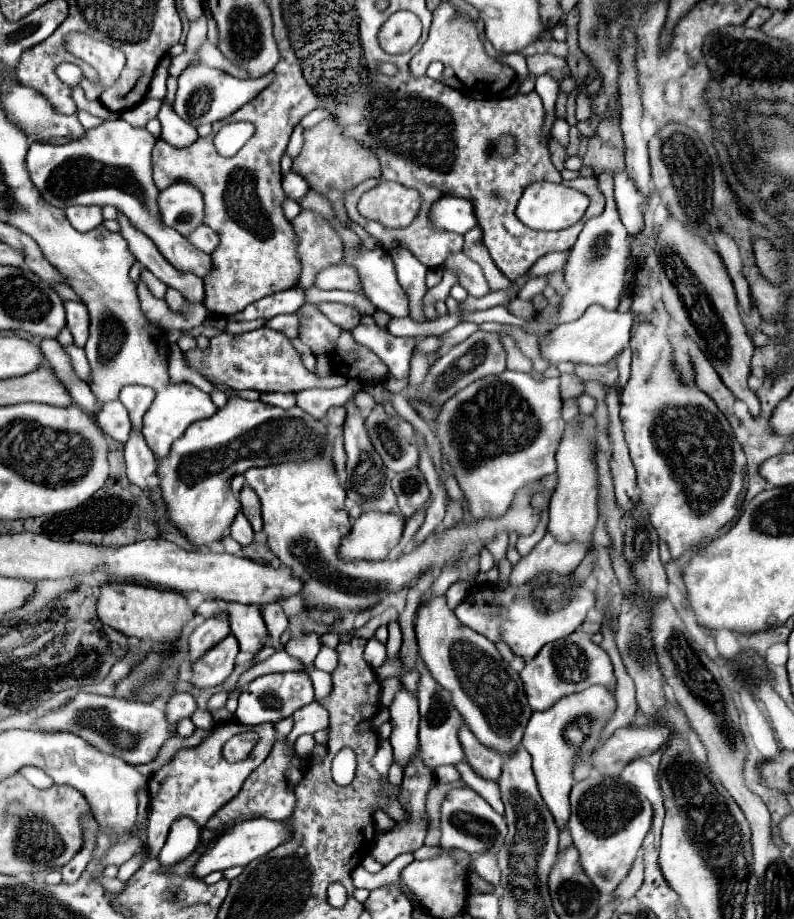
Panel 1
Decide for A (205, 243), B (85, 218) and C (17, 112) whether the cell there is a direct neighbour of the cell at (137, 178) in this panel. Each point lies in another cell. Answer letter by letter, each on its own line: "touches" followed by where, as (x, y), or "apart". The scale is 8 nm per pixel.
A: touches (197, 247)
B: touches (84, 205)
C: touches (40, 141)

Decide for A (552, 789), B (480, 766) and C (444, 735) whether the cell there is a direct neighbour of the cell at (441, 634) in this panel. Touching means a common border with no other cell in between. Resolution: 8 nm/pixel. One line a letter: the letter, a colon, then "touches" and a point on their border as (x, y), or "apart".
A: touches (525, 727)
B: touches (482, 742)
C: touches (445, 690)

